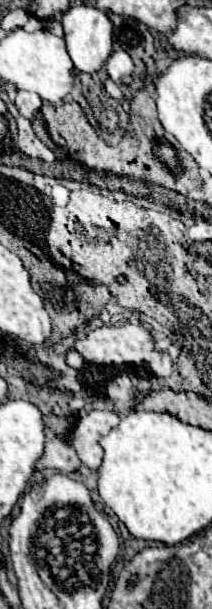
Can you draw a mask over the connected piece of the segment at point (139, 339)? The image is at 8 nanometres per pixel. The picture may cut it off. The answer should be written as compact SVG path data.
M105 326L105 328L97 328L93 332L89 332L85 338L79 338L73 348L87 360L93 364L113 364L113 366L127 366L127 364L147 364L155 374L159 376L171 376L173 372L173 360L161 352L155 352L153 348L153 338L151 334L141 328L141 326Z

